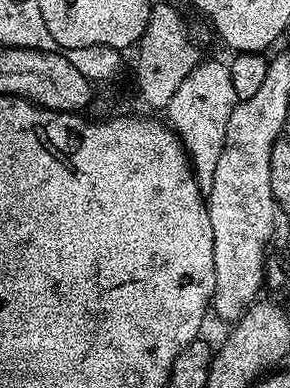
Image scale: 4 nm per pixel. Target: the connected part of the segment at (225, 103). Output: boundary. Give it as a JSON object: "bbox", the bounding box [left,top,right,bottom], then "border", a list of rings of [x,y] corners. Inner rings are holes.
{"bbox":[167,59,238,193],"border":[[[206,59],[180,83],[167,105],[167,122],[179,134],[188,152],[201,192],[206,193],[213,185],[214,172],[226,143],[227,124],[230,123],[236,102],[238,99],[234,93],[233,77],[228,65],[225,62]]]}

